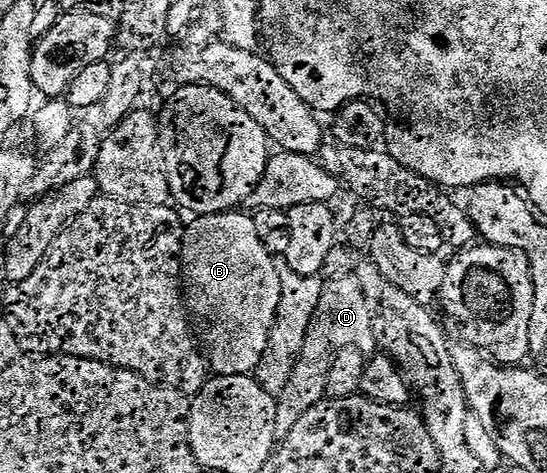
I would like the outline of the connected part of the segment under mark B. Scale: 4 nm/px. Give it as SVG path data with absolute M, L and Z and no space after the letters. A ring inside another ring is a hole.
M224 212L222 214L196 213L190 223L186 223L183 232L183 269L185 286L189 291L193 310L199 313L199 330L197 326L197 345L203 355L203 364L211 374L246 374L254 371L261 360L261 352L265 352L265 344L269 341L269 332L273 332L273 320L277 320L277 312L281 312L281 296L283 295L283 269L279 267L280 255L274 254L265 244L261 236L261 228L257 228L254 217L247 212Z

